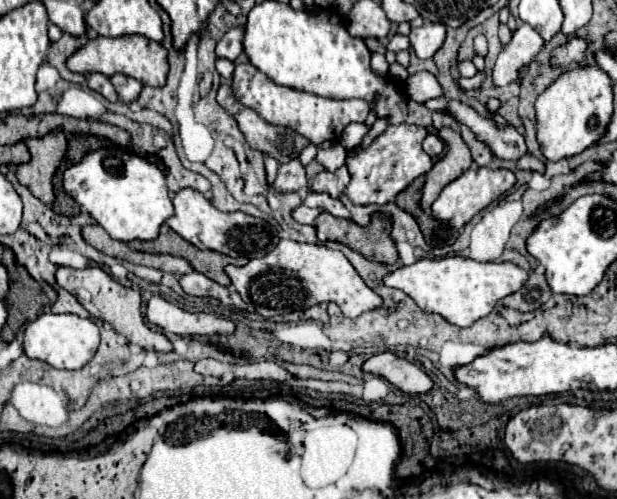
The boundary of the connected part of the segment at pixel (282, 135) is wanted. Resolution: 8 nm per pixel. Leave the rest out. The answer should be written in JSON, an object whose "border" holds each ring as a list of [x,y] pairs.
{"border":[[[222,80],[218,94],[216,94],[216,102],[234,116],[234,120],[238,122],[246,142],[250,144],[250,148],[260,150],[272,158],[276,158],[280,164],[286,164],[294,158],[300,156],[302,148],[306,148],[310,142],[296,134],[290,128],[282,128],[282,126],[274,126],[264,122],[254,110],[242,106],[230,90],[230,82]]]}

